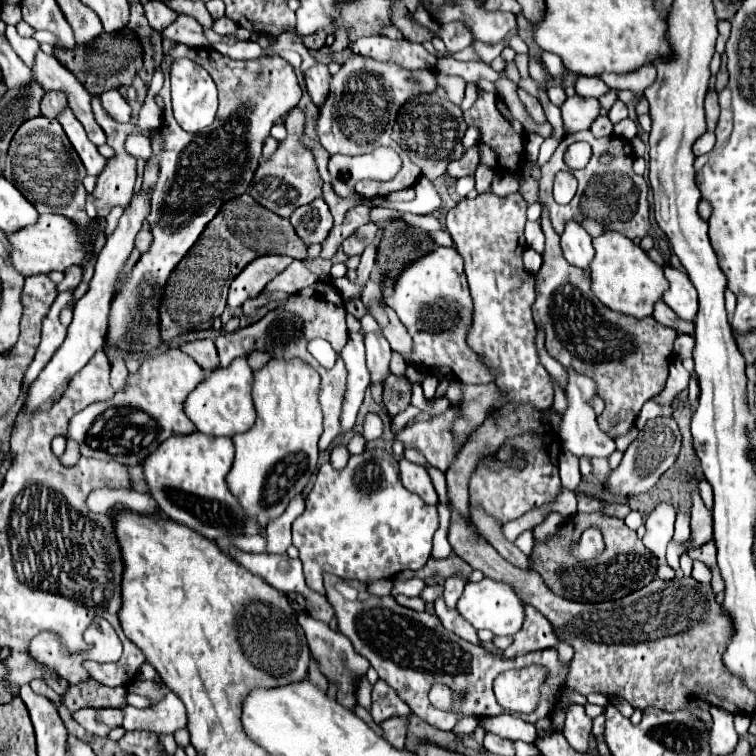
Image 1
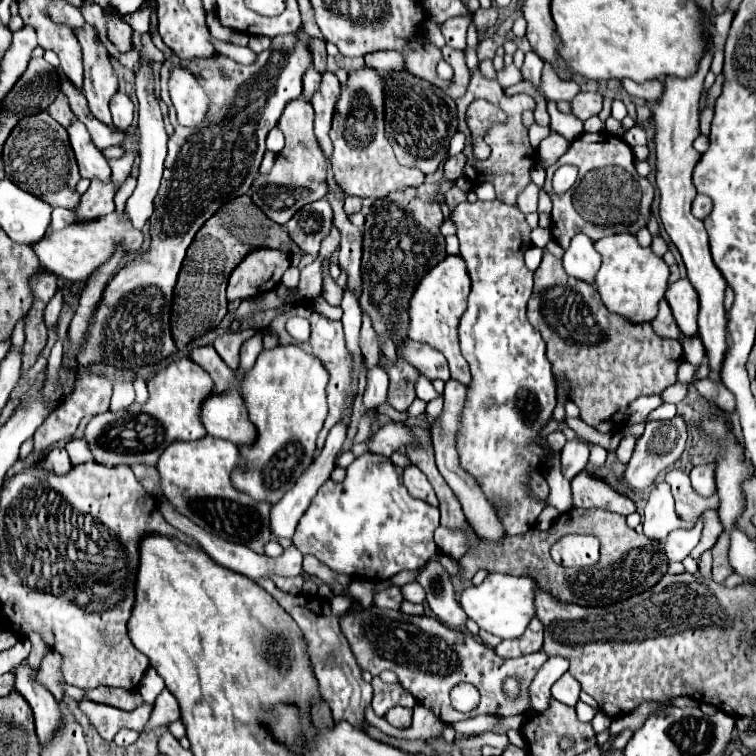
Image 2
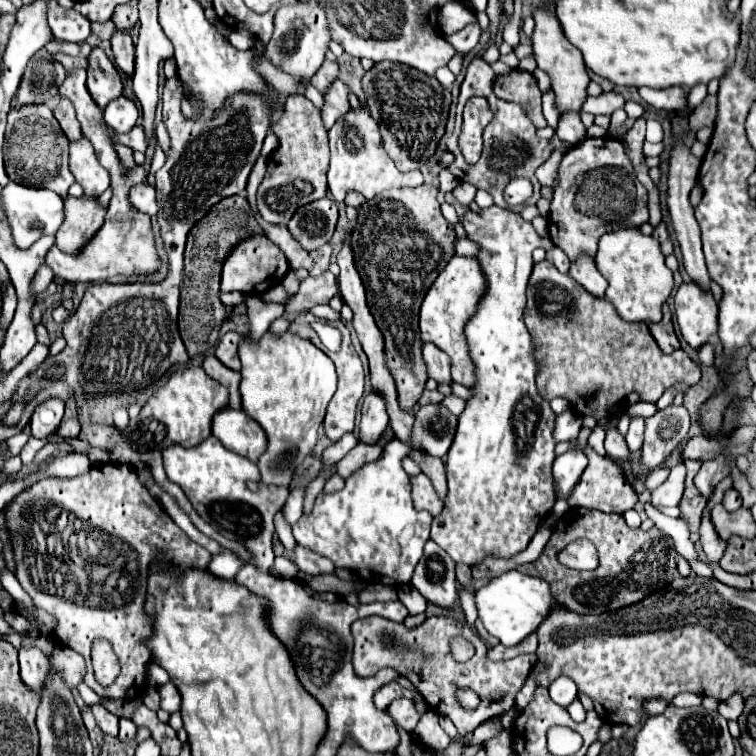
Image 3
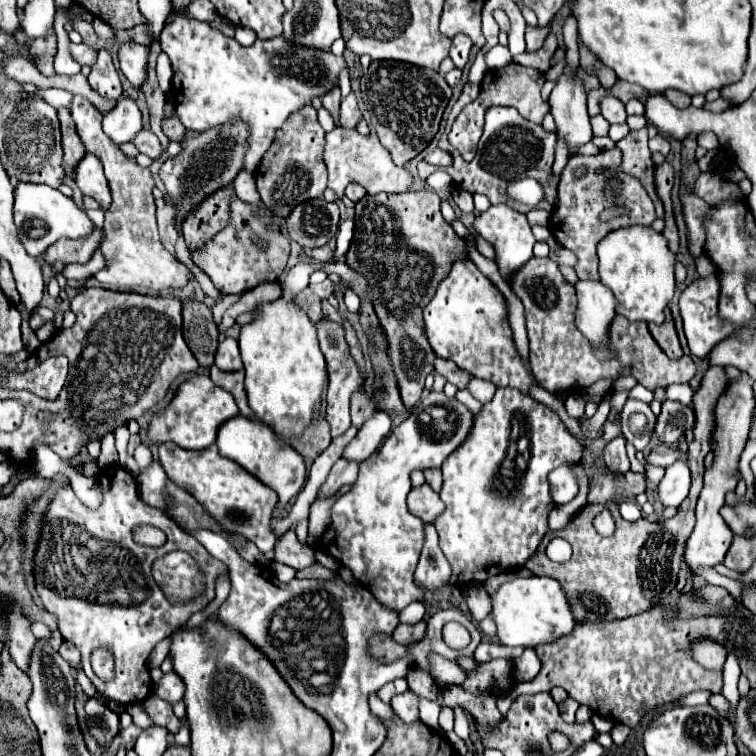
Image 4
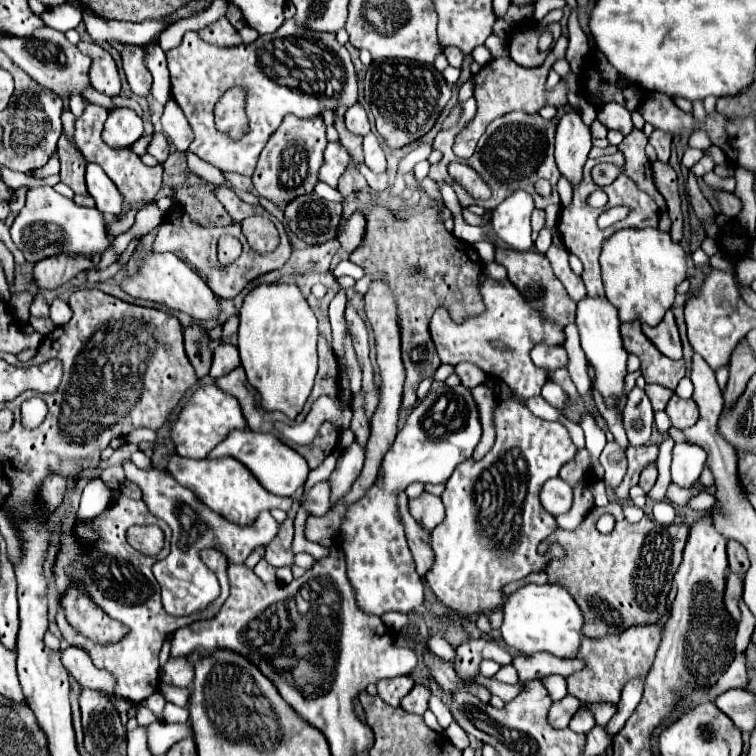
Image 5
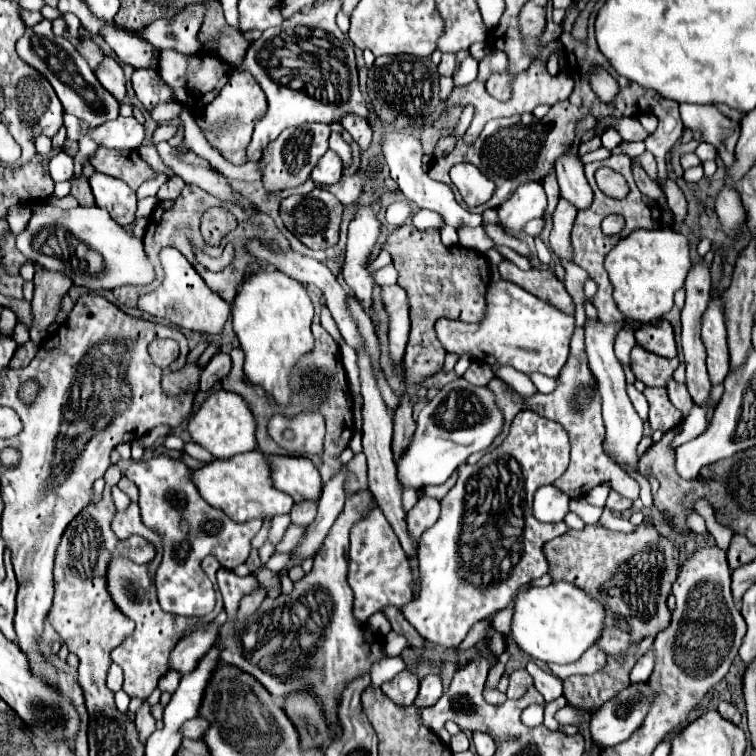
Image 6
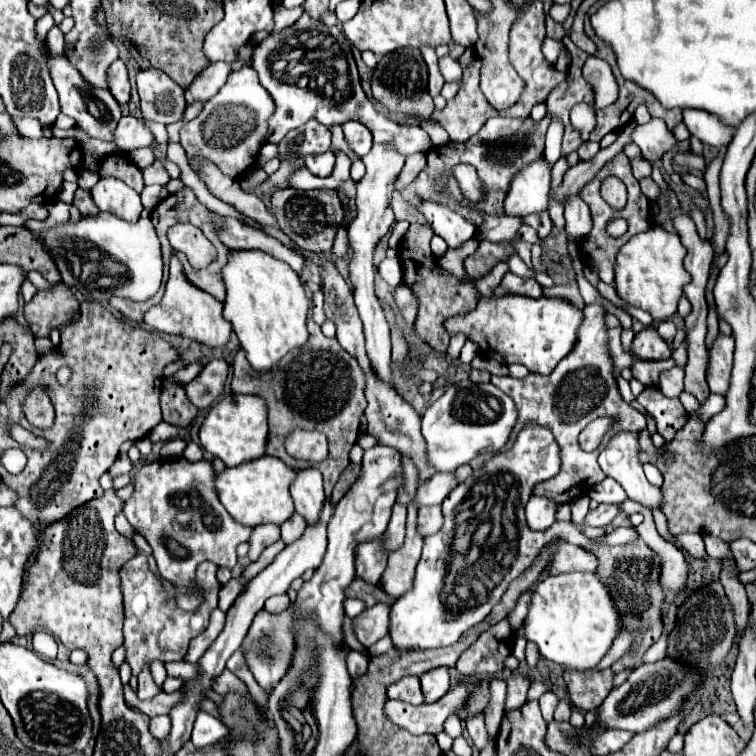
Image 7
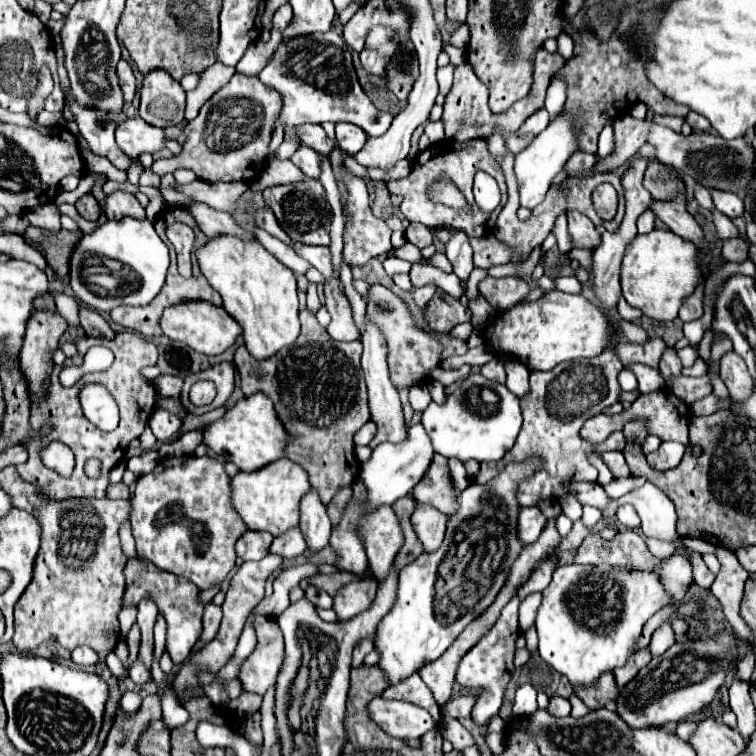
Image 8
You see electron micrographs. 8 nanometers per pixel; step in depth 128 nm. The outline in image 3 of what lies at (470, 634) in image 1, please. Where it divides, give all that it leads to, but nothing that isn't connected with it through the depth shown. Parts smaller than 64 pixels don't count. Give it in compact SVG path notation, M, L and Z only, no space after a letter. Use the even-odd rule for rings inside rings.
M428 540L424 546L424 556L414 570L412 586L428 602L440 608L452 608L458 598L454 566L456 564L442 548L434 540Z

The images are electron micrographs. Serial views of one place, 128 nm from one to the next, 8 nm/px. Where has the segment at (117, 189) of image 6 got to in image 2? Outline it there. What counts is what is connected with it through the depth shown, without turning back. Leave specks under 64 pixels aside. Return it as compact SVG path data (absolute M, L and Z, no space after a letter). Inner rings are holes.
M74 122L68 128L68 134L70 134L70 144L72 144L72 150L74 150L78 168L80 168L80 176L88 178L88 180L96 178L96 180L108 182L110 180L108 160L90 140L86 126L82 122Z

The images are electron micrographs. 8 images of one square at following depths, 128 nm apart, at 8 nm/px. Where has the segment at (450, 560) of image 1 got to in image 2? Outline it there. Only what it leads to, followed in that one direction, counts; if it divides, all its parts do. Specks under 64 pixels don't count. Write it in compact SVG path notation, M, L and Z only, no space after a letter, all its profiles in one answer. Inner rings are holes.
M572 508L560 514L548 532L536 528L522 536L506 536L502 542L498 542L498 546L492 542L478 542L478 546L466 552L458 562L462 564L462 580L470 580L480 568L512 576L530 576L544 592L562 602L578 606L610 606L634 594L642 594L656 586L668 570L668 558L664 552L658 552L658 542L628 528L624 516L608 510L582 508ZM568 534L592 534L600 540L598 566L576 570L564 568L550 558L550 546Z

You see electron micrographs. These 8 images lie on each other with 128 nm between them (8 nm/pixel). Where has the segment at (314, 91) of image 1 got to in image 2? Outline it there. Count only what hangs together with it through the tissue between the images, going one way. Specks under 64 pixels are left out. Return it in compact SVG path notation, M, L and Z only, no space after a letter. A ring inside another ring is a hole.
M326 72L322 76L320 90L312 98L312 106L316 112L316 122L314 122L314 132L318 136L318 142L324 155L330 159L332 155L332 142L329 137L332 118L335 111L336 102L340 94L340 82L332 72Z

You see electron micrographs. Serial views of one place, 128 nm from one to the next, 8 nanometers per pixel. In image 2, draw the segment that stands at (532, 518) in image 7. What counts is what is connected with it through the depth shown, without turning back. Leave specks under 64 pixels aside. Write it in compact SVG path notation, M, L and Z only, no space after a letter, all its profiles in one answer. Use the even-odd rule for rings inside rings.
M582 438L566 442L566 446L562 448L562 474L566 474L566 478L572 480L580 470L586 468L590 448L592 444ZM550 506L550 508L544 508L542 514L540 514L540 518L538 518L538 524L536 524L536 526L538 526L540 530L548 530L548 528L552 526L552 522L554 522L556 516L558 516L558 510L554 510L552 506Z

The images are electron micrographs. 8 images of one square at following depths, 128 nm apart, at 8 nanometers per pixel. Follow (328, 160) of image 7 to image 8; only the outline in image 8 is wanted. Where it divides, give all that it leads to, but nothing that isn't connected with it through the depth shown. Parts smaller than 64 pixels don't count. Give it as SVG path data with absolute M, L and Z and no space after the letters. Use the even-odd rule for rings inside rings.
M300 146L290 160L308 176L308 178L318 178L320 176L320 156L318 152L310 150L308 146Z

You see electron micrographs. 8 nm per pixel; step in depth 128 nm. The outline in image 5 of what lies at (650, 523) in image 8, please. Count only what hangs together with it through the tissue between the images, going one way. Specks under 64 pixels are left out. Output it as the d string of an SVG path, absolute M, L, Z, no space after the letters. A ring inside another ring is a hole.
M584 298L582 302L578 302L578 314L576 314L576 324L580 330L580 342L582 342L582 350L586 352L586 358L590 362L590 366L594 368L594 380L592 380L592 388L602 396L602 400L606 398L614 398L614 406L620 412L622 418L622 410L618 408L620 398L624 394L624 378L626 378L626 358L628 352L622 346L622 338L620 338L620 318L618 318L618 310L606 300L606 298Z

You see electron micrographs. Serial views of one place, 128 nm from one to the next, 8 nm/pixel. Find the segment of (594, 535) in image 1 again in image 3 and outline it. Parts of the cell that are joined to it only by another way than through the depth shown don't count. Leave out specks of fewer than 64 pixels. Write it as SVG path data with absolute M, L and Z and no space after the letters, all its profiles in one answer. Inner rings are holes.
M579 539L560 552L560 562L576 570L594 570L598 566L598 554L594 545L586 539Z

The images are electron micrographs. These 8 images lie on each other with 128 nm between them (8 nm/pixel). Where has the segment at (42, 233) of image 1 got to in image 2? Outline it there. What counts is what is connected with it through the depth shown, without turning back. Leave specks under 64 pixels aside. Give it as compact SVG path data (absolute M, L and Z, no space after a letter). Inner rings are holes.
M114 211L94 222L82 222L82 224L78 222L70 224L60 232L52 232L44 236L40 242L36 242L32 248L38 254L42 266L52 274L62 276L64 280L70 282L86 282L92 276L92 272L96 272L104 262L110 260L118 244L124 248L126 254L134 254L140 250L142 242L144 242L142 232L130 224L125 212L119 214Z

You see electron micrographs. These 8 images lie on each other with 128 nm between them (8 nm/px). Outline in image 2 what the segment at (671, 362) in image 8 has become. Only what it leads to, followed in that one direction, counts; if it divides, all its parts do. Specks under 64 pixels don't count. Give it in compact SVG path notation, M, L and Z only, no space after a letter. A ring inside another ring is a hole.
M674 416L672 420L648 420L644 434L636 442L632 460L626 466L626 482L634 490L648 488L662 470L670 468L680 458L684 444L686 444L686 436L688 436L686 434L686 422L682 416Z

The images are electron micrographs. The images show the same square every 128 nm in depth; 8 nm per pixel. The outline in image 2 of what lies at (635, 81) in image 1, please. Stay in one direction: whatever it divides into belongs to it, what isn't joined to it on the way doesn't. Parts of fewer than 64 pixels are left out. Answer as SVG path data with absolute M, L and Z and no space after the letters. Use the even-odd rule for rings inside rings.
M622 80L622 86L626 88L628 94L648 100L648 102L656 102L658 94L662 94L662 80L648 80L644 84L636 84L632 80Z

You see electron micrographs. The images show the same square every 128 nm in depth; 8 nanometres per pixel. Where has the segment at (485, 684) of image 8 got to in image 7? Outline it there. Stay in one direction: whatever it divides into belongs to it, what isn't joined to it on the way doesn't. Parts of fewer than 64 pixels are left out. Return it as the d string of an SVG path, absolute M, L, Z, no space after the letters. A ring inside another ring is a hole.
M508 618L490 626L478 636L478 640L460 654L456 662L456 672L462 676L490 676L504 670L506 656L512 654L514 630ZM484 712L466 720L466 728L478 748L484 748L488 744L488 734L486 734L486 726L484 726Z

